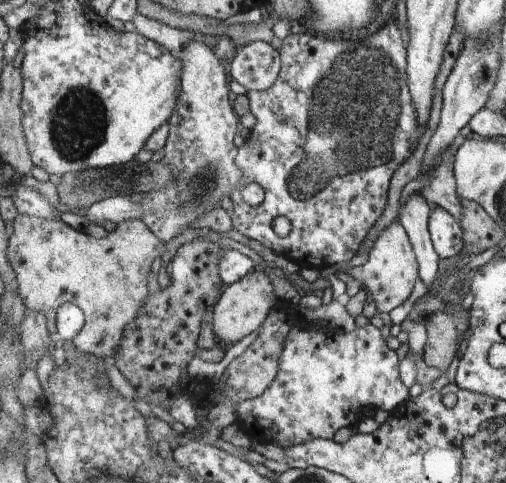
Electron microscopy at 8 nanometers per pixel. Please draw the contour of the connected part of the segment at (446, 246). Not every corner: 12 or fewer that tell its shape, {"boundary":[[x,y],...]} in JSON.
{"boundary":[[436,207],[430,232],[436,252],[449,260],[465,248],[464,229]]}

